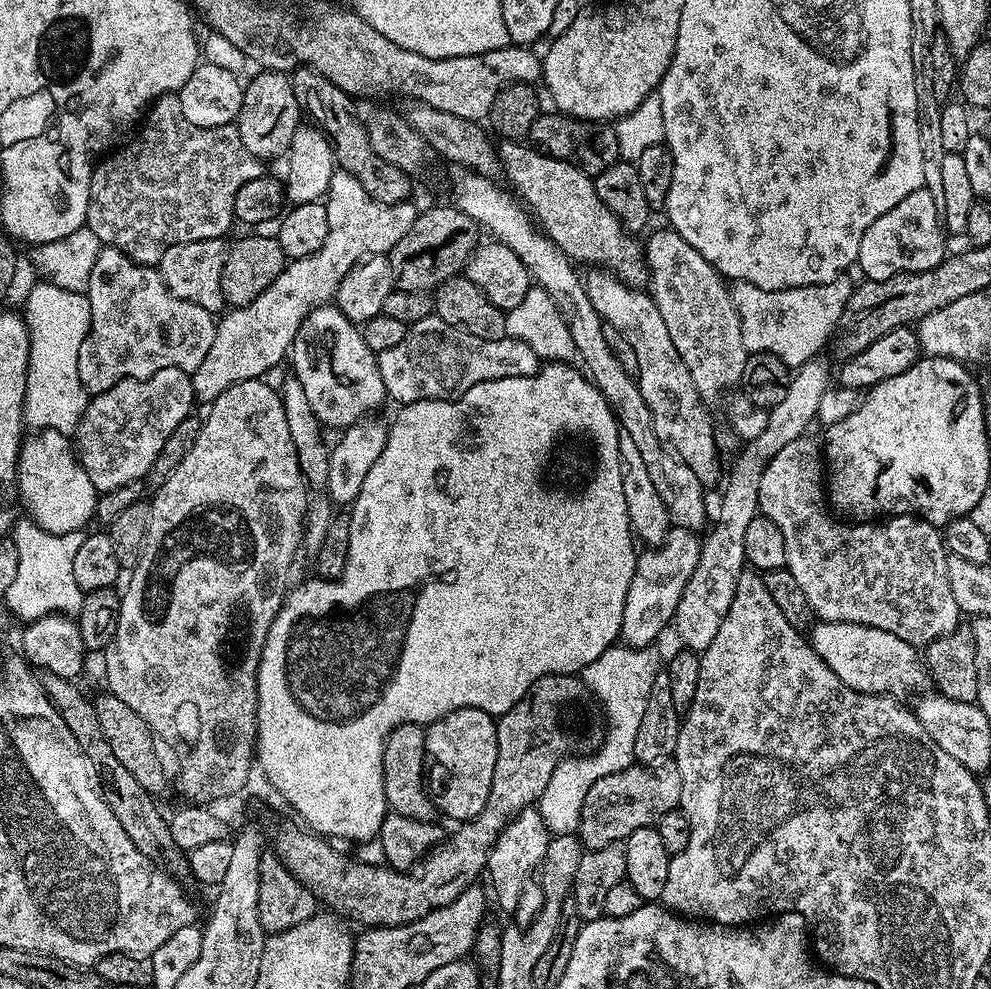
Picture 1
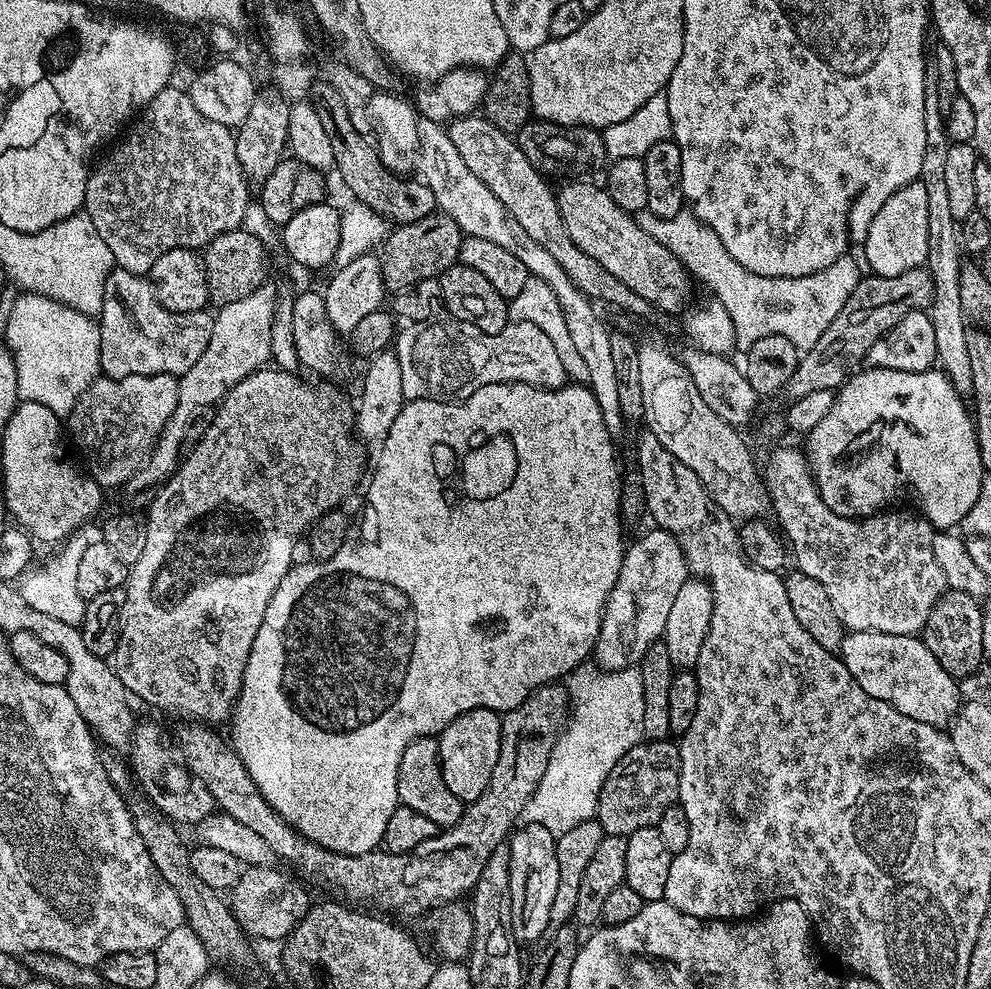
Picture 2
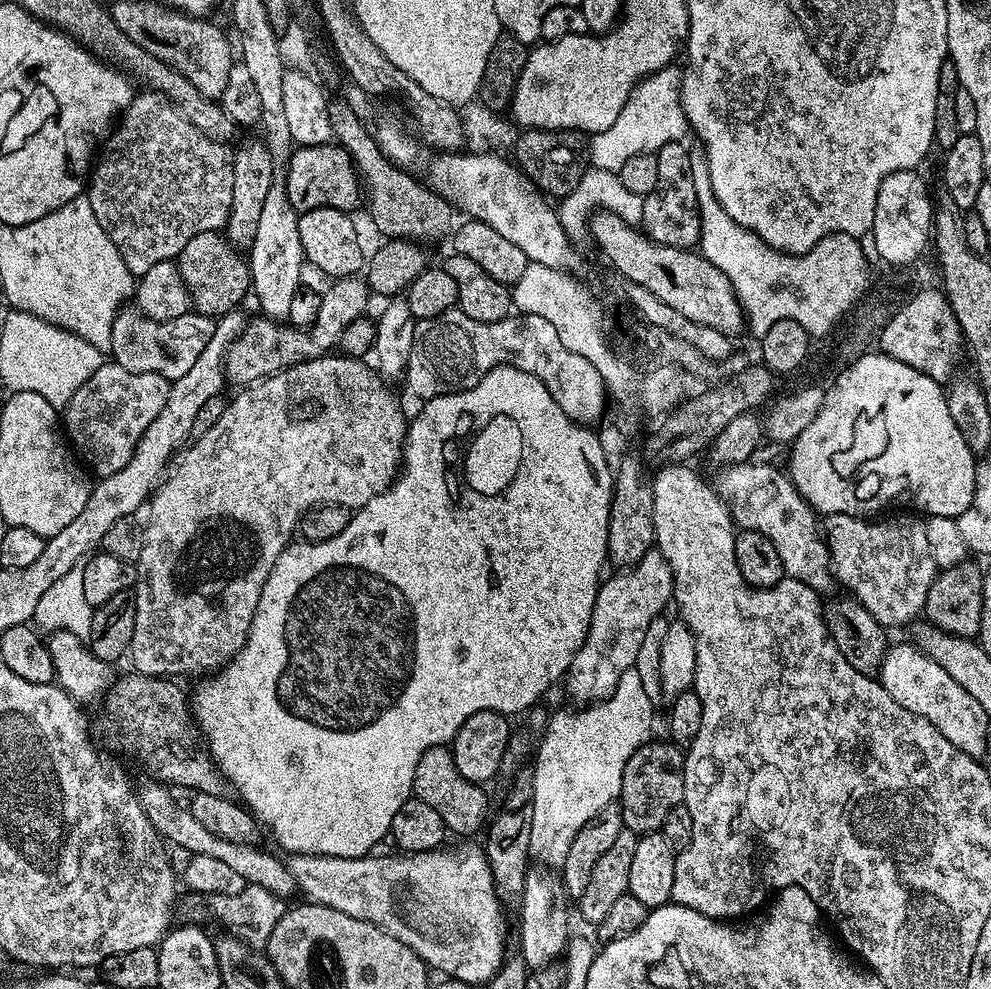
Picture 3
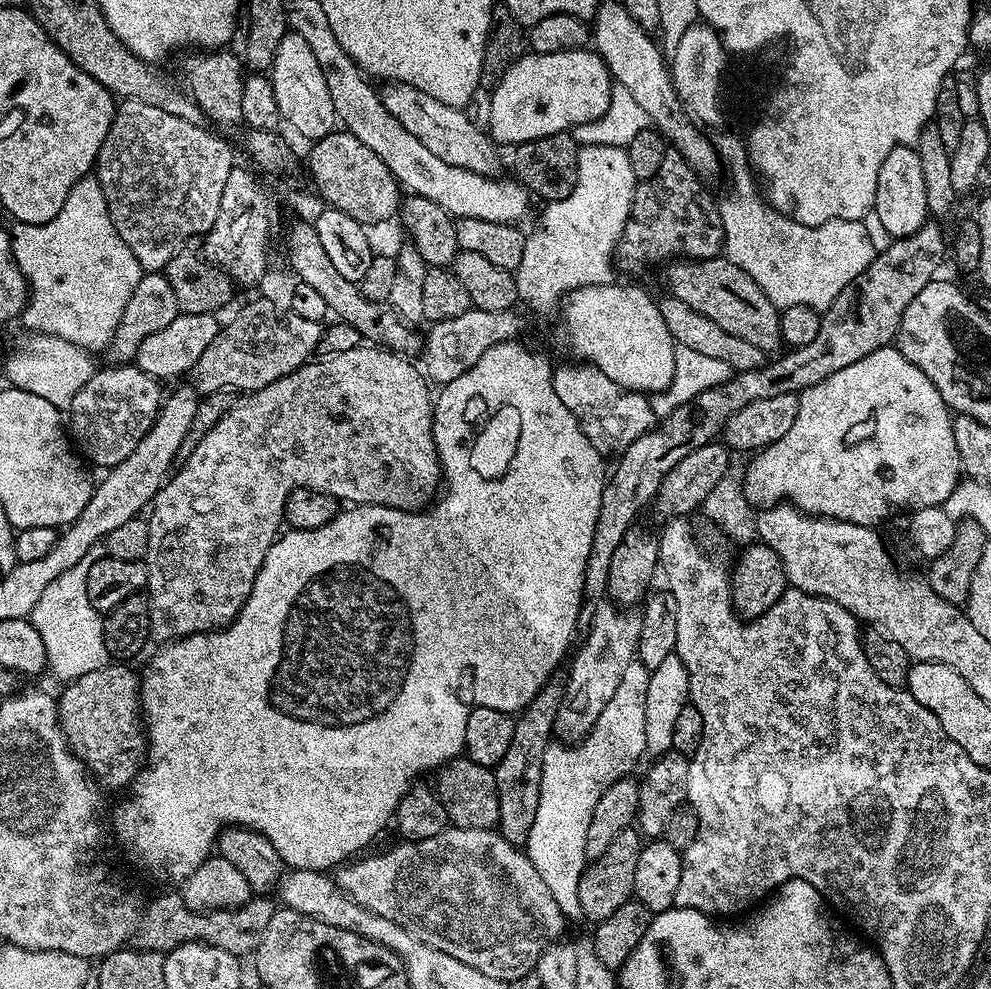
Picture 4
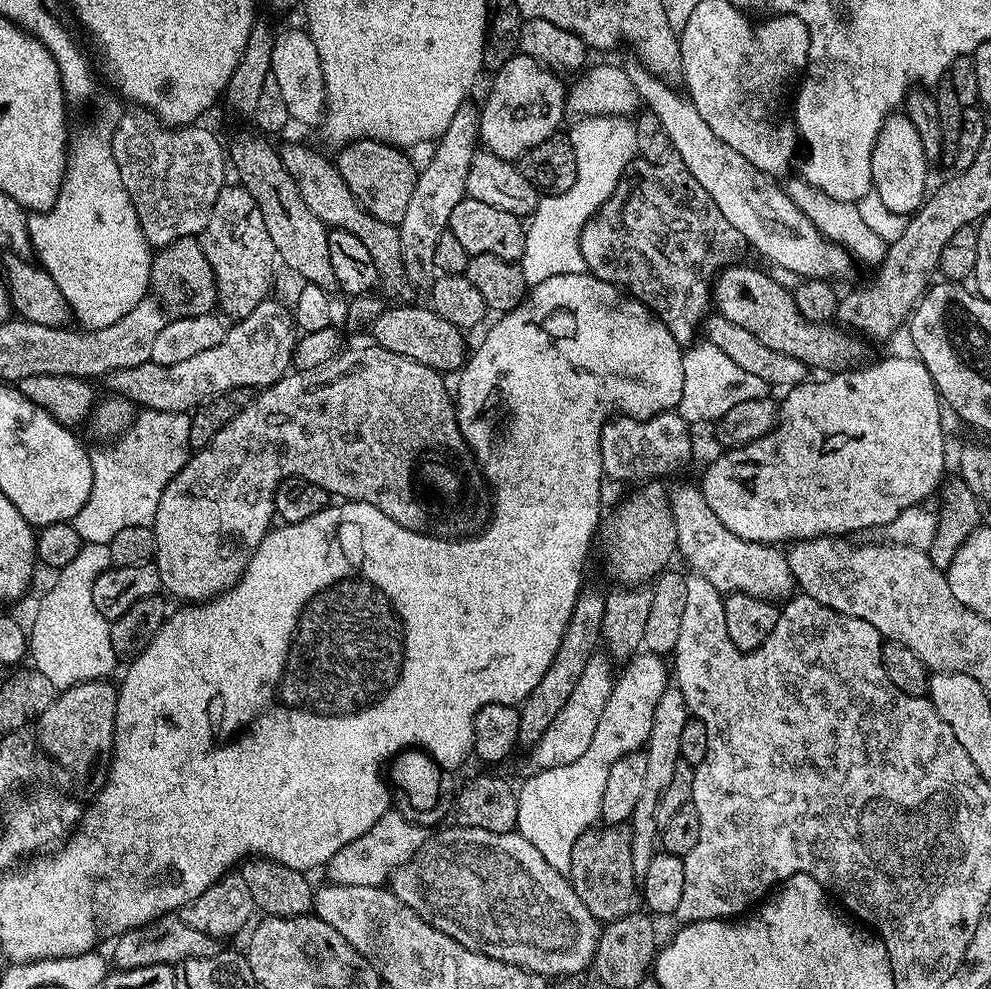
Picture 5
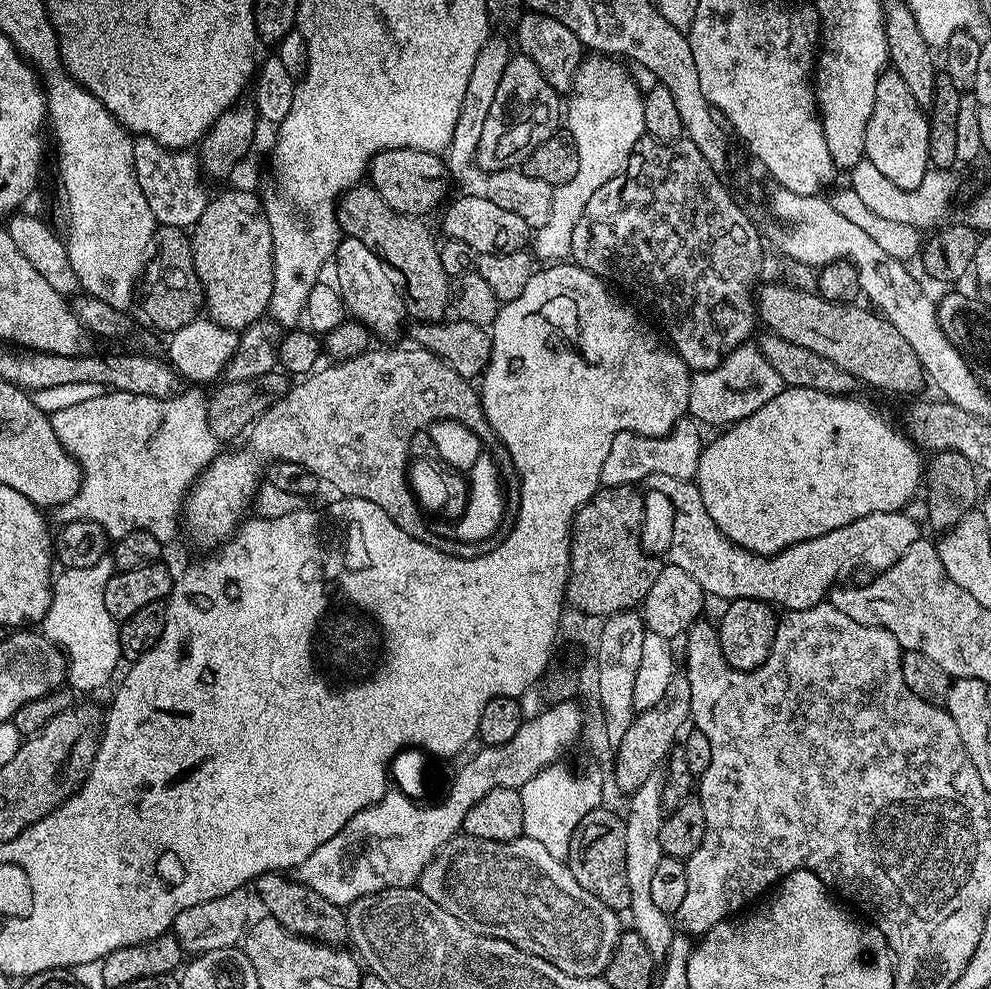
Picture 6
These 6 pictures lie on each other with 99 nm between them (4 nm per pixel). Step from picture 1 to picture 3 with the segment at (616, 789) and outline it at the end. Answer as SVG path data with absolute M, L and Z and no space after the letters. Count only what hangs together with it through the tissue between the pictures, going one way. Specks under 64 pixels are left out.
M653 738L630 754L626 770L622 770L618 803L622 822L631 832L659 832L662 822L666 822L666 814L683 804L684 757L685 753L677 745L664 738Z

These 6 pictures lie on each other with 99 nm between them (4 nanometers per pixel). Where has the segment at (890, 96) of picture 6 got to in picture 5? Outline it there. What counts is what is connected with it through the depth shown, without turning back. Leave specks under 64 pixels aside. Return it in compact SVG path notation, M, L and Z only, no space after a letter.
M906 114L889 116L884 121L872 151L872 187L881 196L883 205L896 215L911 216L926 199L924 187L928 184L928 168L930 168L930 162L922 150L922 142L918 139L918 130L914 130L914 122L910 122L910 118Z

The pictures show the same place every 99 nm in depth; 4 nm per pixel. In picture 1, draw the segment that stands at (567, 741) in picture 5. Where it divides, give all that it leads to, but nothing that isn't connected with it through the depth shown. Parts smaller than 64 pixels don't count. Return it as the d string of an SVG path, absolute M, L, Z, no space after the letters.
M672 526L663 543L649 547L644 550L648 552L641 551L637 555L634 578L630 582L630 590L626 590L626 606L622 610L620 627L620 640L627 647L647 648L653 645L653 641L659 638L660 631L667 624L669 627L673 623L678 598L682 598L686 582L690 582L694 566L698 566L701 543L701 537L693 529Z

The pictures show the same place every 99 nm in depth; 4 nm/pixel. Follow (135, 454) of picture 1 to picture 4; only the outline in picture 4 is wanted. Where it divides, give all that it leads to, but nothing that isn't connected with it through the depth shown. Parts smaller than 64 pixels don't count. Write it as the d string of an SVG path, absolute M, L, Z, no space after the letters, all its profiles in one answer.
M135 366L107 367L93 374L90 382L74 394L74 402L66 410L66 424L79 455L89 465L97 464L103 470L116 468L118 462L134 454L134 446L155 424L162 403L156 377Z

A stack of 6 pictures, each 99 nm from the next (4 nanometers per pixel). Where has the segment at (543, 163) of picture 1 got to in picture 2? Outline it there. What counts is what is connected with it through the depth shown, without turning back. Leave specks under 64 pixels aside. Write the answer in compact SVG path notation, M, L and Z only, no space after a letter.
M584 178L561 183L564 185L555 193L562 222L566 222L566 234L570 234L574 246L590 254L594 262L610 270L614 278L630 286L630 290L646 298L646 302L655 304L659 311L676 314L688 300L690 273L684 263L666 250L658 238L646 234L646 230L638 226L635 215L618 207L601 185L599 188L580 179Z

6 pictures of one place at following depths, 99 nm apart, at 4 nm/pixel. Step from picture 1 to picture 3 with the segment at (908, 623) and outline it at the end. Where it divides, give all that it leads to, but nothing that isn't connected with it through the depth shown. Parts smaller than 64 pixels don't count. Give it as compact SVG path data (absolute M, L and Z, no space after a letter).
M919 515L900 516L897 520L880 520L877 524L859 516L828 516L822 524L822 532L830 553L832 575L844 588L849 588L851 595L885 629L893 630L899 624L911 625L924 611L926 594L938 571L936 559L930 550L930 538L926 538L926 523Z

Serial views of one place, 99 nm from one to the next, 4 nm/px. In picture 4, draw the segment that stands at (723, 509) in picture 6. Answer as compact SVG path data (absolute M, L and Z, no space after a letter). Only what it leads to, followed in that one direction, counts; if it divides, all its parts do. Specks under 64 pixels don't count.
M895 346L879 348L874 350L874 354L866 354L866 358L858 358L854 366L846 366L846 370L838 370L838 374L830 374L830 378L818 382L818 386L810 386L805 392L799 393L799 397L798 415L795 416L790 430L786 430L786 434L782 434L778 442L760 449L752 457L743 482L743 494L753 505L771 506L787 502L793 508L807 512L810 516L823 516L826 520L845 520L851 524L861 524L870 528L880 526L887 516L892 516L895 512L906 511L907 513L917 508L938 508L952 500L952 491L962 479L958 446L954 446L953 417L942 394L938 394L934 382L930 382L930 378L926 378L926 374L922 374L922 370L918 370L918 366L911 364L904 353L897 350Z

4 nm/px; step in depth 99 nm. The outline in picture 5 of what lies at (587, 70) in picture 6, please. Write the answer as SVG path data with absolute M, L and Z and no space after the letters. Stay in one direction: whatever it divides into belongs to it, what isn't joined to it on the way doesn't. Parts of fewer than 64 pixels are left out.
M627 115L586 116L575 121L570 139L578 158L578 178L570 190L541 195L530 223L524 229L526 246L518 263L529 286L558 274L585 271L580 235L590 217L614 194L618 182L637 159L635 123Z

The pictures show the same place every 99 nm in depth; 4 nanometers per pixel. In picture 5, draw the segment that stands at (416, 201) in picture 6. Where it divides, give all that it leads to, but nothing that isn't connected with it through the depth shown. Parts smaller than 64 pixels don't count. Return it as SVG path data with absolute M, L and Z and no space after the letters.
M354 140L339 149L340 157L334 163L342 182L350 186L350 194L367 212L387 224L400 225L410 203L417 181L418 168L412 165L407 151L382 140Z

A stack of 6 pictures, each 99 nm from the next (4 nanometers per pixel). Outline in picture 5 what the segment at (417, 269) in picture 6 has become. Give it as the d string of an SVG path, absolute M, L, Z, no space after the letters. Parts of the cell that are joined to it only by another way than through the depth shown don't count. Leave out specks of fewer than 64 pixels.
M281 143L278 151L282 166L286 166L286 170L290 172L290 178L294 178L302 198L306 198L306 206L310 206L310 210L314 210L314 214L318 214L320 221L328 225L329 229L341 228L354 234L354 238L358 238L358 242L362 242L362 246L366 246L366 250L370 250L370 258L374 262L377 273L383 279L384 276L388 280L401 279L405 273L397 225L382 222L378 218L374 218L374 214L367 212L358 202L358 198L354 198L354 194L350 194L350 186L346 186L346 182L342 182L335 163L331 159L327 160L322 153L315 152L314 149L307 148L304 144L283 145Z

